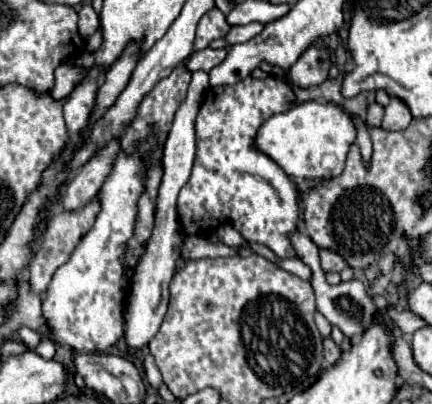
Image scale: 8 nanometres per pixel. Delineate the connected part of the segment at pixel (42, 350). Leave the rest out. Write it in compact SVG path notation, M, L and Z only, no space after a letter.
M42 338L42 342L36 348L36 354L40 354L42 358L52 358L56 352L56 344L50 338Z

